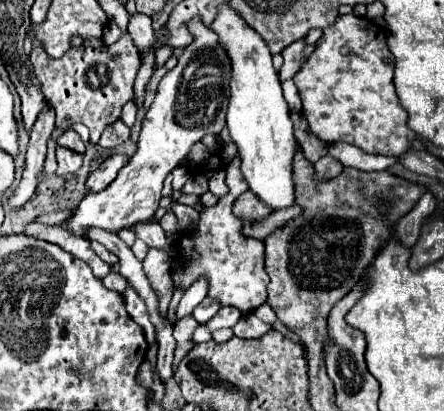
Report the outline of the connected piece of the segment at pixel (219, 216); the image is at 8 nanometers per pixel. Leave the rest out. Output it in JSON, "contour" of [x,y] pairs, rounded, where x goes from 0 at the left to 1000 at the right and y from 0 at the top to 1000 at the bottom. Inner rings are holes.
{"contour":[[[529,380],[525,394],[509,409],[509,448],[516,467],[489,487],[484,501],[466,506],[462,521],[462,550],[444,550],[439,564],[426,564],[412,579],[412,594],[403,594],[403,608],[412,618],[412,652],[403,652],[390,667],[394,696],[408,696],[412,706],[430,696],[448,672],[471,676],[471,720],[493,725],[507,745],[529,745],[547,764],[570,759],[588,740],[601,735],[601,691],[606,672],[592,652],[592,589],[574,579],[552,579],[543,569],[547,540],[525,526],[520,496],[547,467],[561,460],[543,418],[543,384]]]}

